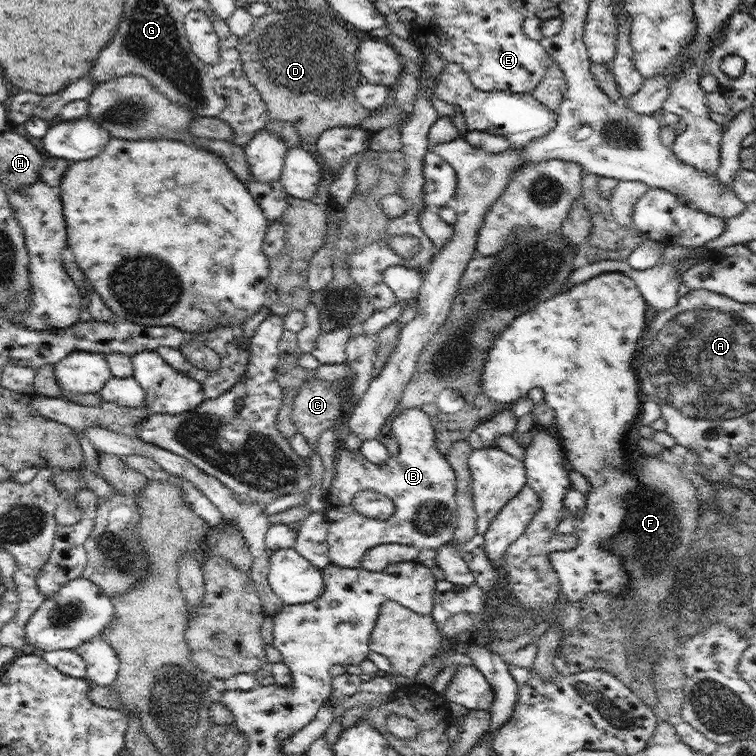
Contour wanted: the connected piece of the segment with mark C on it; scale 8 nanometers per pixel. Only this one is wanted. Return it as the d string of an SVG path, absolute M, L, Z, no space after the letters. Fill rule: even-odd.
M314 372L314 380L300 386L293 402L292 420L298 433L310 442L312 453L317 450L317 440L326 429L334 428L336 418L342 412L338 381L319 378Z

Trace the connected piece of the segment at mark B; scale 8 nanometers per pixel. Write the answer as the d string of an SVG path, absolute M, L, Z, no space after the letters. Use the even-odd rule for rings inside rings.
M406 408L395 413L392 434L398 441L398 455L388 457L385 464L371 464L360 450L350 451L341 442L338 465L329 492L325 495L325 517L328 521L328 554L332 565L356 568L364 553L384 543L412 545L418 550L438 550L450 543L457 525L456 480L446 455L436 446L436 432L429 416L420 409ZM374 490L394 502L394 513L388 519L362 515L354 509L354 493Z

